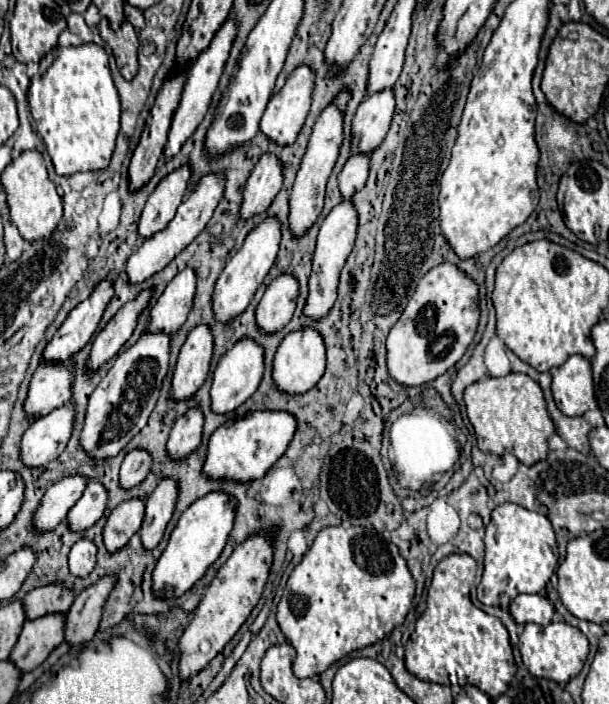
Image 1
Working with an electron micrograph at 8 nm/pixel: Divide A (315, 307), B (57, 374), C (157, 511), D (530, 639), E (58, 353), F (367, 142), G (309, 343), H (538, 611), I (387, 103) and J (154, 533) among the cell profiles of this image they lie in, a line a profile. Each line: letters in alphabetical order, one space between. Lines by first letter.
A
B
C J
D
E
F I
G
H

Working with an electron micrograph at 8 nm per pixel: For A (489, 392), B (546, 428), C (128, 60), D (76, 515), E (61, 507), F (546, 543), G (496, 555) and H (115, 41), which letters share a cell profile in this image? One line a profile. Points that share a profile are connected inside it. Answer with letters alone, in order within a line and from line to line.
A B
C H
D
E
F G

